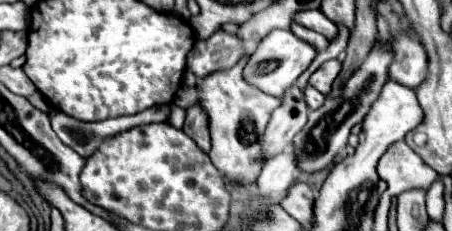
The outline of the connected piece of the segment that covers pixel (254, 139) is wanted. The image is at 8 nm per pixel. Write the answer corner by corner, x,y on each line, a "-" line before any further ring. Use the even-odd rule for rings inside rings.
247,50
245,56
233,68
217,70
217,72
211,72
207,78
201,78
195,88
189,88
189,86
179,88
173,102
183,108
191,108
197,104
205,110
209,118
209,132
211,132
211,146
213,146
209,152
209,158
219,172
223,172
231,180
255,182
263,166
261,162
255,160
261,150
263,130
271,118
271,112
281,104
281,100
245,82
243,68
249,54
251,50

